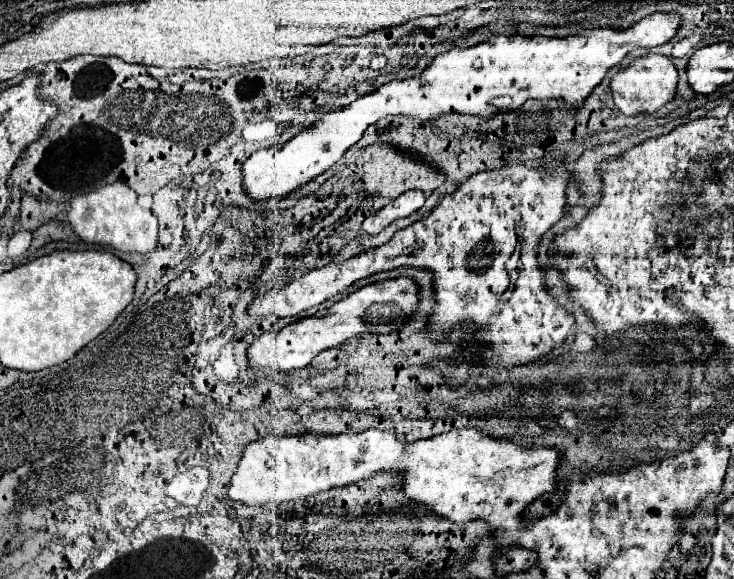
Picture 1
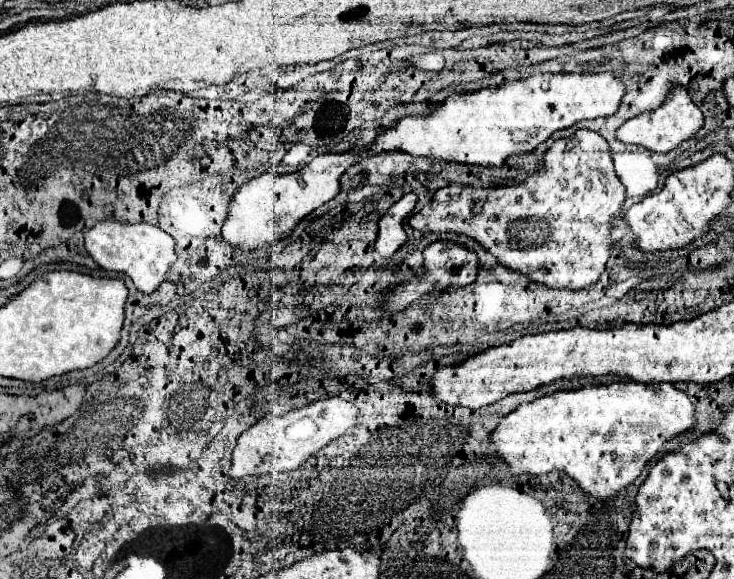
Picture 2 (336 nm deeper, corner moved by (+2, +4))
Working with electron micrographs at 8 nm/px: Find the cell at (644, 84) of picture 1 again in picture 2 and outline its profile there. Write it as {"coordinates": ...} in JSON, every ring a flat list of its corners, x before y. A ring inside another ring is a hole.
{"coordinates":[[672,86,666,100,652,112,638,114,630,120,626,120,618,130,616,130,616,140,622,144,638,144,644,146,652,152,670,152,674,150,682,140,688,140,694,136,696,130,702,128,702,112,694,106,690,94,682,86]]}

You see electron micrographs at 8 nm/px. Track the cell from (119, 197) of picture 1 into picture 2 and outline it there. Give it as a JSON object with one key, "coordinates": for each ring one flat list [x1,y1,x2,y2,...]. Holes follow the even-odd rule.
{"coordinates":[[102,220,94,224,94,228,84,232,84,244,88,254,94,258,98,266,102,266,104,270,128,274,136,284,136,288,146,294,154,292,160,286,170,264,176,260,172,236,148,222,130,224,118,220]]}

